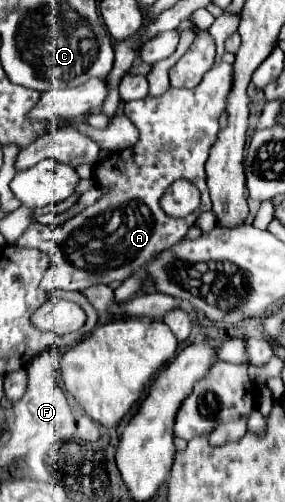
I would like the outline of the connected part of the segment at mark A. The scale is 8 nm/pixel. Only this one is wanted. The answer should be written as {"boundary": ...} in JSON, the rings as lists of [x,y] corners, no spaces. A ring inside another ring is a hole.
{"boundary":[[[220,61],[194,89],[170,87],[162,97],[146,97],[140,101],[128,101],[124,105],[124,115],[138,127],[140,139],[134,147],[108,155],[96,167],[96,183],[112,185],[112,189],[66,223],[56,227],[34,223],[16,241],[20,247],[38,249],[50,257],[50,269],[42,279],[44,291],[84,291],[88,285],[124,281],[134,275],[134,271],[144,267],[146,261],[152,261],[156,253],[162,253],[186,237],[198,215],[210,211],[212,207],[206,187],[204,163],[220,133],[218,119],[226,111],[230,91],[232,63]],[[180,177],[192,181],[200,189],[202,203],[198,207],[198,213],[190,213],[182,219],[172,219],[166,217],[158,201],[166,187]]]}

